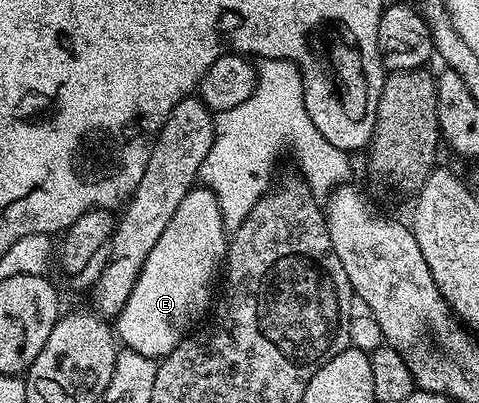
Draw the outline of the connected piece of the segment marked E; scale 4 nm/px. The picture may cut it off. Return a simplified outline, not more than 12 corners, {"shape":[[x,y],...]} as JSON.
{"shape":[[189,190],[118,315],[162,359],[208,316],[229,230]]}

